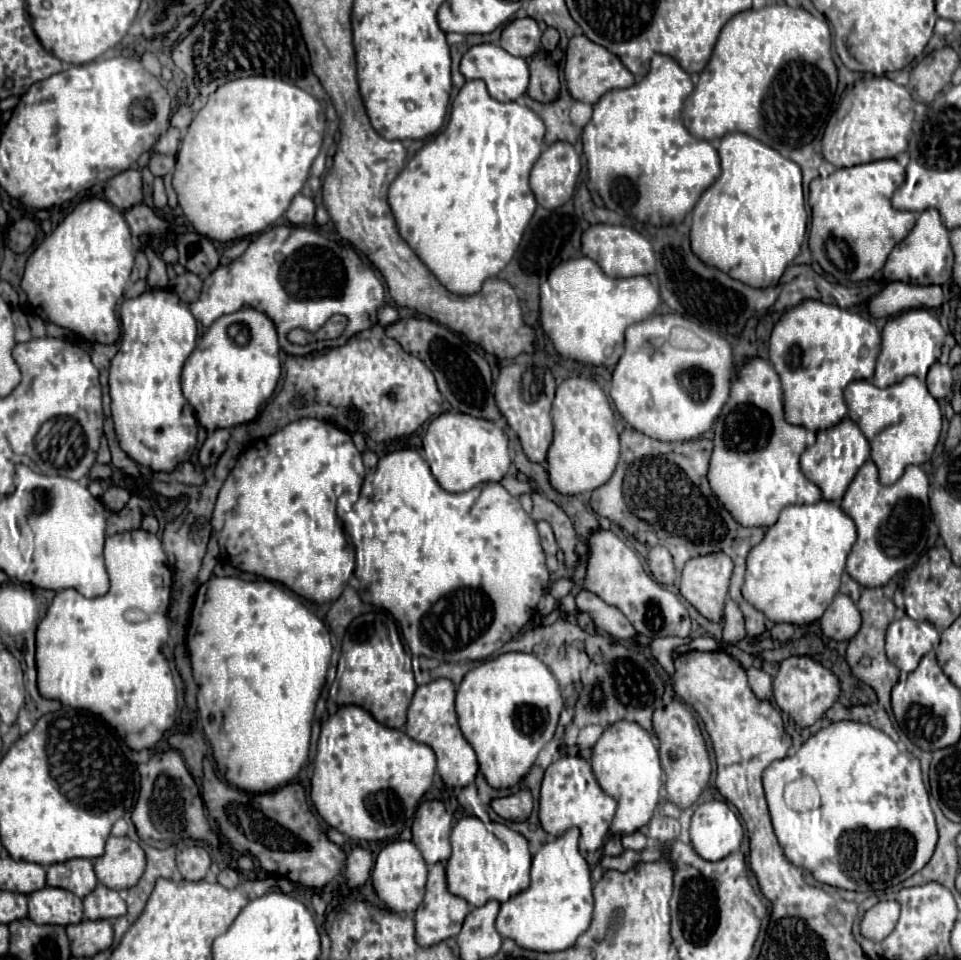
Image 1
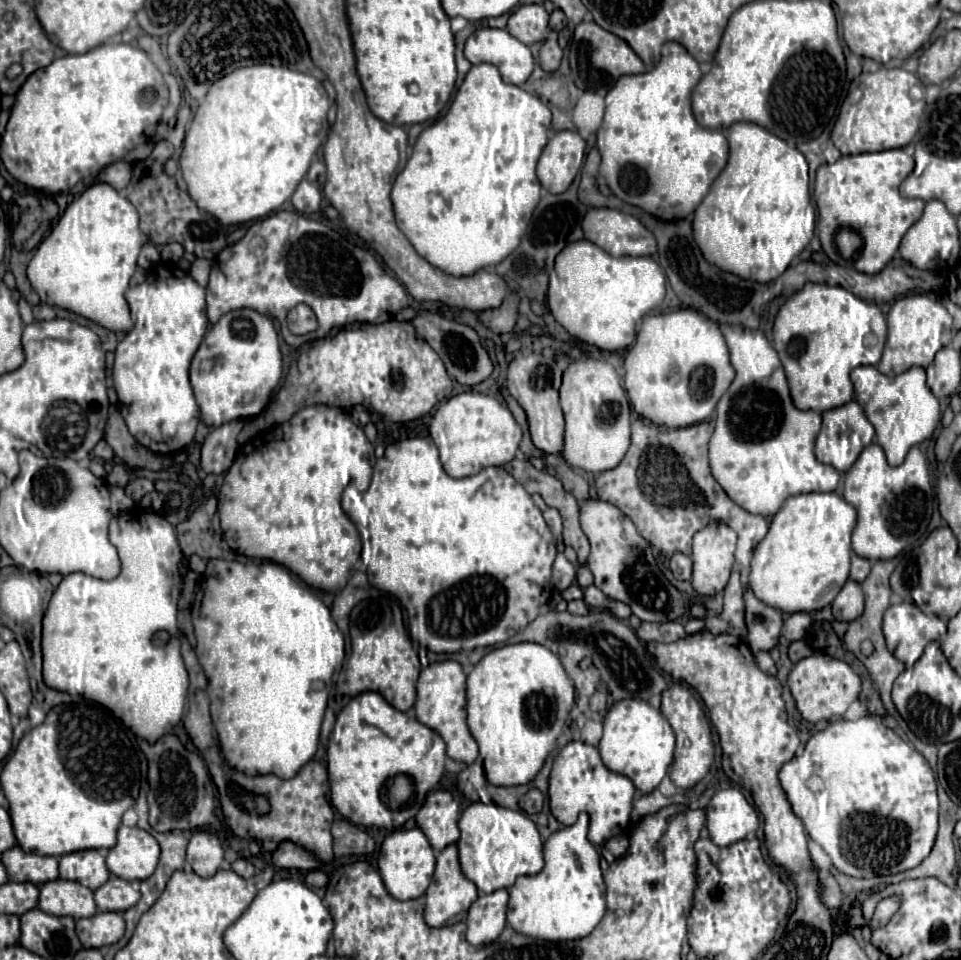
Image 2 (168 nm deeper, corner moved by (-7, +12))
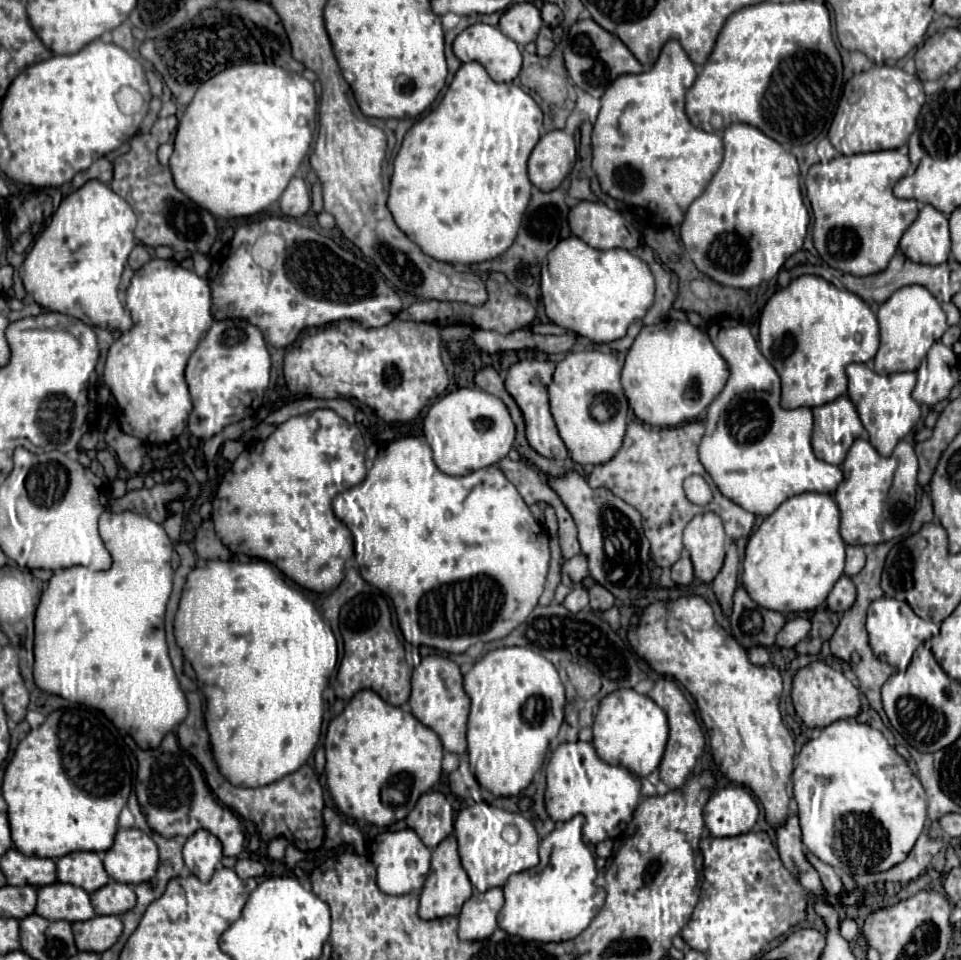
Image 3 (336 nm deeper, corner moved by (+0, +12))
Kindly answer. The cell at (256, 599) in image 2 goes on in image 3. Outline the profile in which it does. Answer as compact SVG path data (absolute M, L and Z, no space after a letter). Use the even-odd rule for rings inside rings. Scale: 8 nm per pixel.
M220 559L199 560L195 569L189 573L185 589L183 589L179 611L175 615L175 637L177 637L177 645L181 647L185 659L191 663L191 667L197 675L199 689L207 701L205 723L207 723L213 757L215 757L219 771L223 771L223 775L227 775L227 779L239 787L263 787L267 783L273 783L275 779L281 779L283 775L289 775L291 771L297 771L309 759L309 755L313 753L313 749L319 741L321 721L323 721L323 691L327 687L329 675L334 672L338 663L335 635L333 635L329 623L317 613L313 603L301 591L293 589L285 581L285 577L281 573L277 573L267 561L258 559L239 563Z

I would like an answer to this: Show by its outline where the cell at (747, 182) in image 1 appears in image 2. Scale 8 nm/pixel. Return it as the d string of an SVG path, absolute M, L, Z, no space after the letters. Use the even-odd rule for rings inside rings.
M734 123L728 129L728 143L728 165L694 211L694 241L698 243L704 259L722 271L730 271L742 279L768 283L786 271L790 261L814 235L816 210L810 203L808 163L796 147L790 147L786 141L756 123Z

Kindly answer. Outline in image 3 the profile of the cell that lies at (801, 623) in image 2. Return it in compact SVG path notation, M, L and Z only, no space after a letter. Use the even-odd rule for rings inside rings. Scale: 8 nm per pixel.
M801 617L791 619L791 621L785 623L783 631L779 631L777 645L785 647L785 649L793 649L801 639L807 637L809 629L811 629L811 623L807 619L801 619Z

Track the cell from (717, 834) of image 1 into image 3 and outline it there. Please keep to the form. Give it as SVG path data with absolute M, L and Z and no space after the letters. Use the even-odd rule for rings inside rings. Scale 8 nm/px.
M729 785L715 791L707 801L703 815L713 837L735 837L751 831L757 823L759 807L745 787Z

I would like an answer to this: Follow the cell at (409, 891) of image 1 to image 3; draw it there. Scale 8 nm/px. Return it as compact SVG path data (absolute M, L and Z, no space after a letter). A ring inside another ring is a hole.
M411 829L403 831L387 831L375 837L371 845L371 859L377 869L377 885L387 895L405 895L413 891L421 891L427 871L429 871L429 849L423 845L423 841L415 835Z

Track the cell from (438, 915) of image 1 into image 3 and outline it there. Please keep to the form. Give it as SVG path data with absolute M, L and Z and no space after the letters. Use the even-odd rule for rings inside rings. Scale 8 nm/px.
M449 835L447 839L443 839L443 843L439 843L439 847L433 849L431 871L421 889L419 917L421 919L439 919L439 917L447 917L447 915L459 915L461 905L471 897L471 893L473 893L473 885L461 867L459 853L457 853L457 839L455 839L455 835Z

